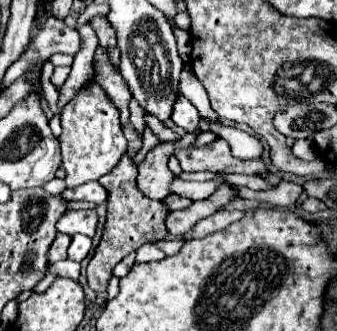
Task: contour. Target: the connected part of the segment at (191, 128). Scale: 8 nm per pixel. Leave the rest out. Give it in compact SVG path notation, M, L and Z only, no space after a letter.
M179 95L179 101L175 103L171 119L177 127L185 129L185 133L195 133L199 127L199 121L201 121L199 111L183 95Z

